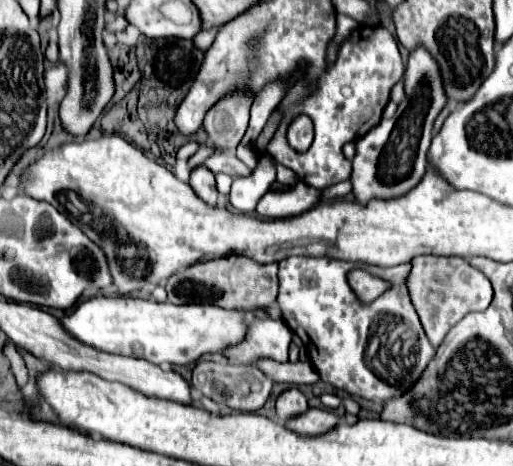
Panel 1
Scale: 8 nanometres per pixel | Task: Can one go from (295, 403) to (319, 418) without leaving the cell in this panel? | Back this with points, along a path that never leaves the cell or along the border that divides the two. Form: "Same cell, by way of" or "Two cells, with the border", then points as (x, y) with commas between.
Two cells, with the border (284, 424), (289, 419), (294, 419), (295, 417), (299, 417), (299, 415), (303, 415), (303, 413), (306, 413), (310, 408)

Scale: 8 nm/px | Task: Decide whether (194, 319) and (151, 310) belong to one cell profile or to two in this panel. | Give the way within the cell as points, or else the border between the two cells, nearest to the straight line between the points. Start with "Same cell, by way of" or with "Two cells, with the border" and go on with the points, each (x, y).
Same cell, by way of (172, 312)

